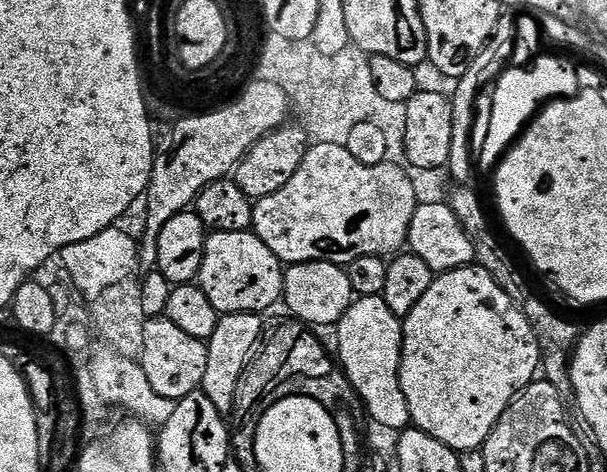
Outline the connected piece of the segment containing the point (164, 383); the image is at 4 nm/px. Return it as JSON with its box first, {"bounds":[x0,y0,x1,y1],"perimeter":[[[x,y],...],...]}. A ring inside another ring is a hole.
{"bounds":[140,316,208,400],"perimeter":[[[159,316],[146,318],[141,323],[140,348],[140,363],[144,373],[160,396],[179,400],[201,387],[204,368],[208,368],[207,343],[203,339],[188,336],[188,332],[176,328],[176,324],[172,324],[170,318]]]}

